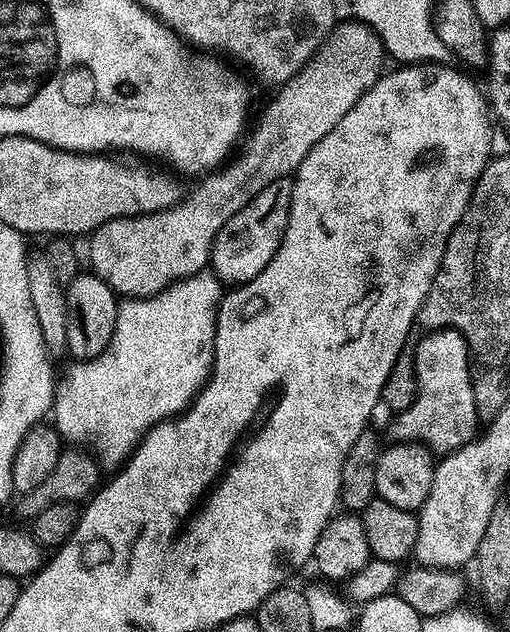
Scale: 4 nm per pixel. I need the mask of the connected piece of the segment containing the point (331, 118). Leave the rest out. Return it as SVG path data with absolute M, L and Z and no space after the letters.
M358 21L336 22L335 30L319 47L318 53L278 90L280 92L275 100L260 113L255 128L246 132L238 148L239 155L237 151L222 164L221 169L204 174L203 184L192 195L190 192L176 207L152 215L114 219L91 232L86 240L87 255L85 251L86 262L87 259L91 262L90 270L98 279L105 281L105 285L112 287L116 296L127 299L148 299L204 270L210 264L215 238L221 229L225 229L229 217L233 217L233 213L241 213L241 209L245 209L245 205L249 205L249 201L253 201L253 197L257 197L265 185L273 185L273 181L294 176L301 161L305 161L309 149L313 149L313 145L317 145L325 133L332 131L337 121L341 121L341 117L345 117L345 113L349 113L349 109L353 109L353 105L357 105L363 94L381 78L385 71L383 59L383 43L371 27Z

